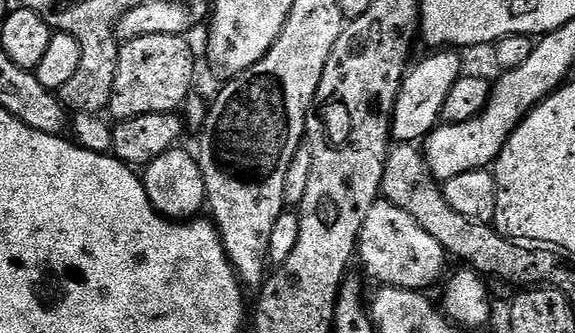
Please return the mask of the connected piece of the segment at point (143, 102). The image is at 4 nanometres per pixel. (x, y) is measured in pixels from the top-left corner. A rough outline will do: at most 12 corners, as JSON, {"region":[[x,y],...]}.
{"region":[[184,36],[119,45],[117,121],[183,109],[196,76]]}

